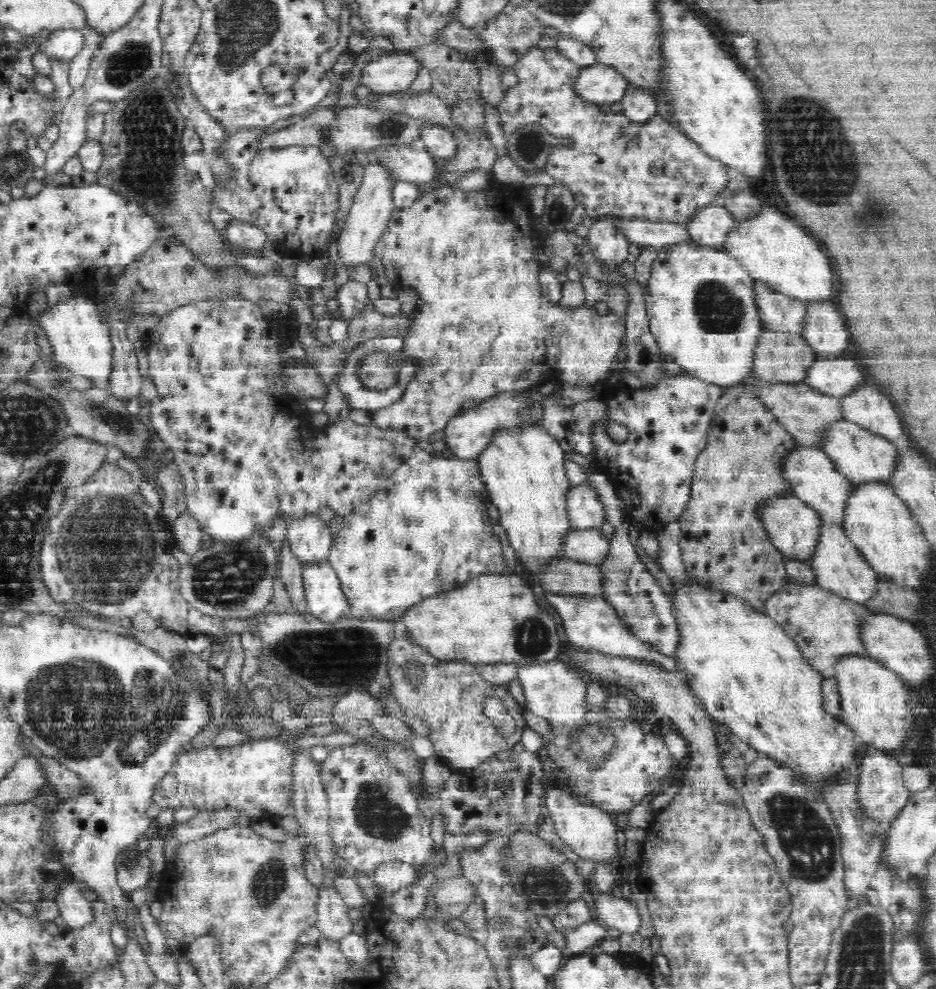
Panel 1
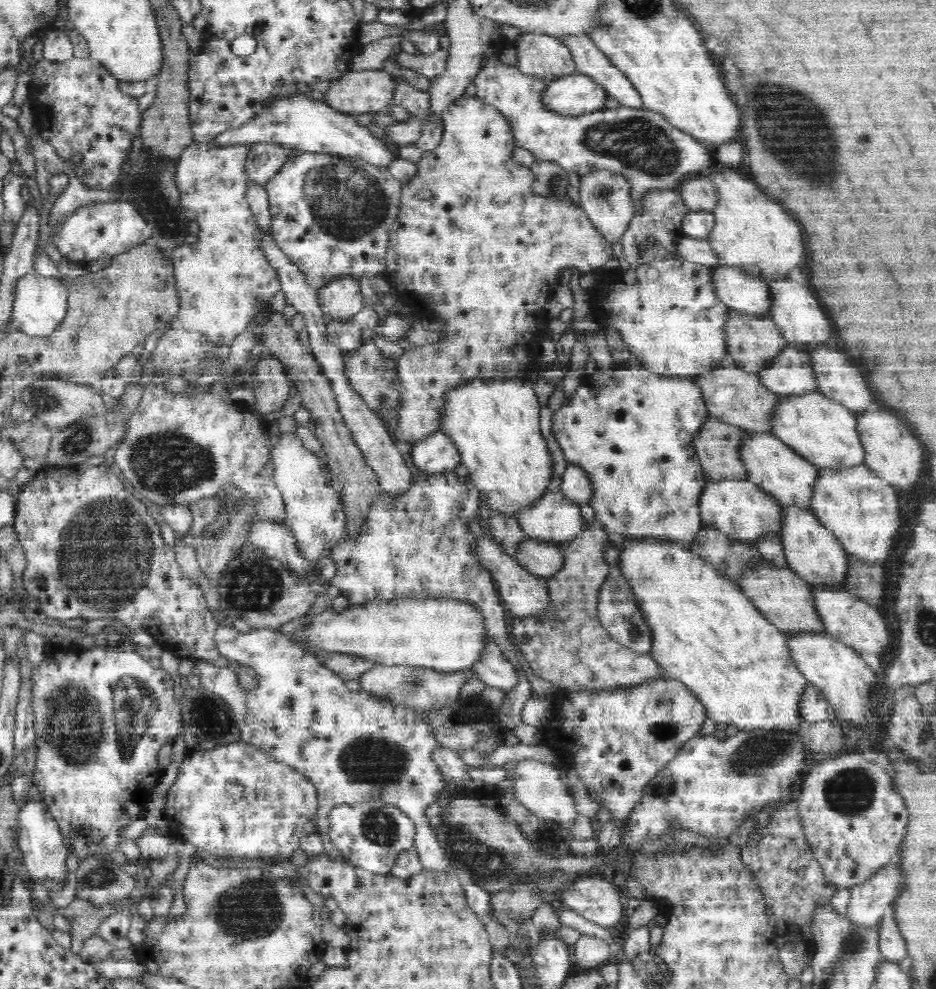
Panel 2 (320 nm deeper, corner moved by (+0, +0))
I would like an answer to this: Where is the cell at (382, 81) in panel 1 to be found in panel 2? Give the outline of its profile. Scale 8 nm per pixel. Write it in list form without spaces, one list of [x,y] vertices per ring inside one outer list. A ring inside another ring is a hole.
[[[384,68],[351,70],[333,80],[324,101],[347,114],[375,113],[391,104],[399,82]]]

